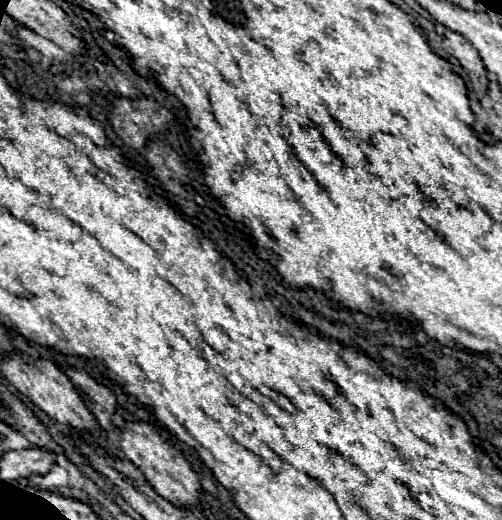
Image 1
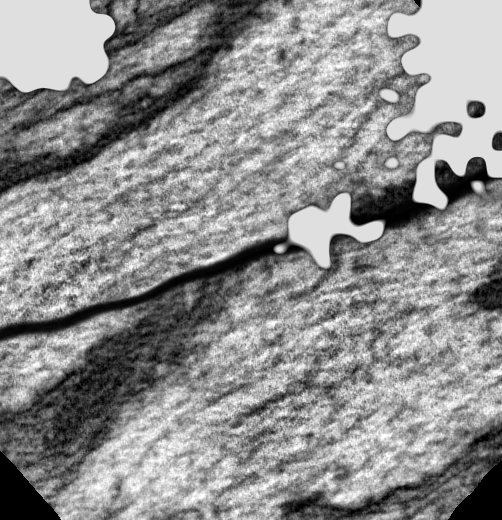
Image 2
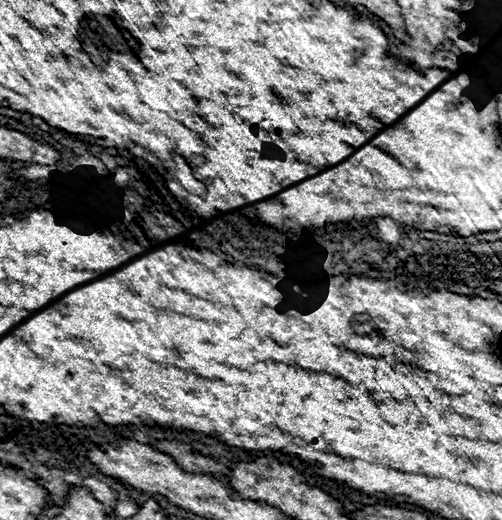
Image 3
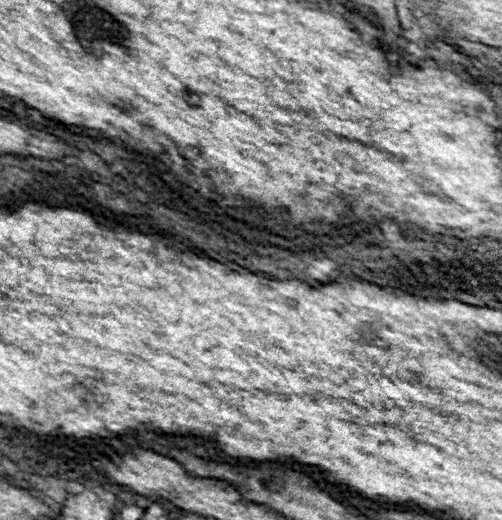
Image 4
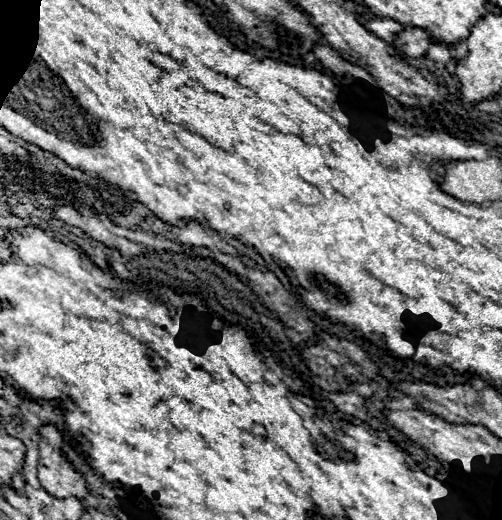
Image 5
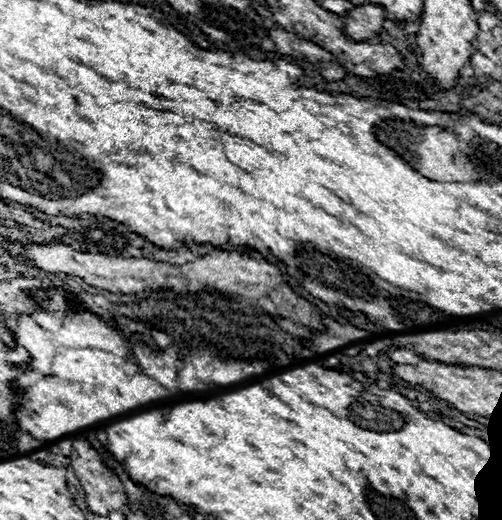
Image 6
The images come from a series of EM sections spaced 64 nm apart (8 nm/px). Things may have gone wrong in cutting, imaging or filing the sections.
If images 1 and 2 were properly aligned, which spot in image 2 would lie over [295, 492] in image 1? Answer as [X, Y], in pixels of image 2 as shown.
[18, 241]

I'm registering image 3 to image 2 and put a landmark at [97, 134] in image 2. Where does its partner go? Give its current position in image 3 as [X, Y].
[253, 462]

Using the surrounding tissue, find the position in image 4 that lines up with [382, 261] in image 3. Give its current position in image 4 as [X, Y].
[387, 269]

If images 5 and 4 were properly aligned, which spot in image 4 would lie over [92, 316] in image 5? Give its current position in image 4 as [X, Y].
[390, 162]

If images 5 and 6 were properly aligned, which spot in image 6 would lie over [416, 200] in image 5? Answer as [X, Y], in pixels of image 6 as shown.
[389, 175]

